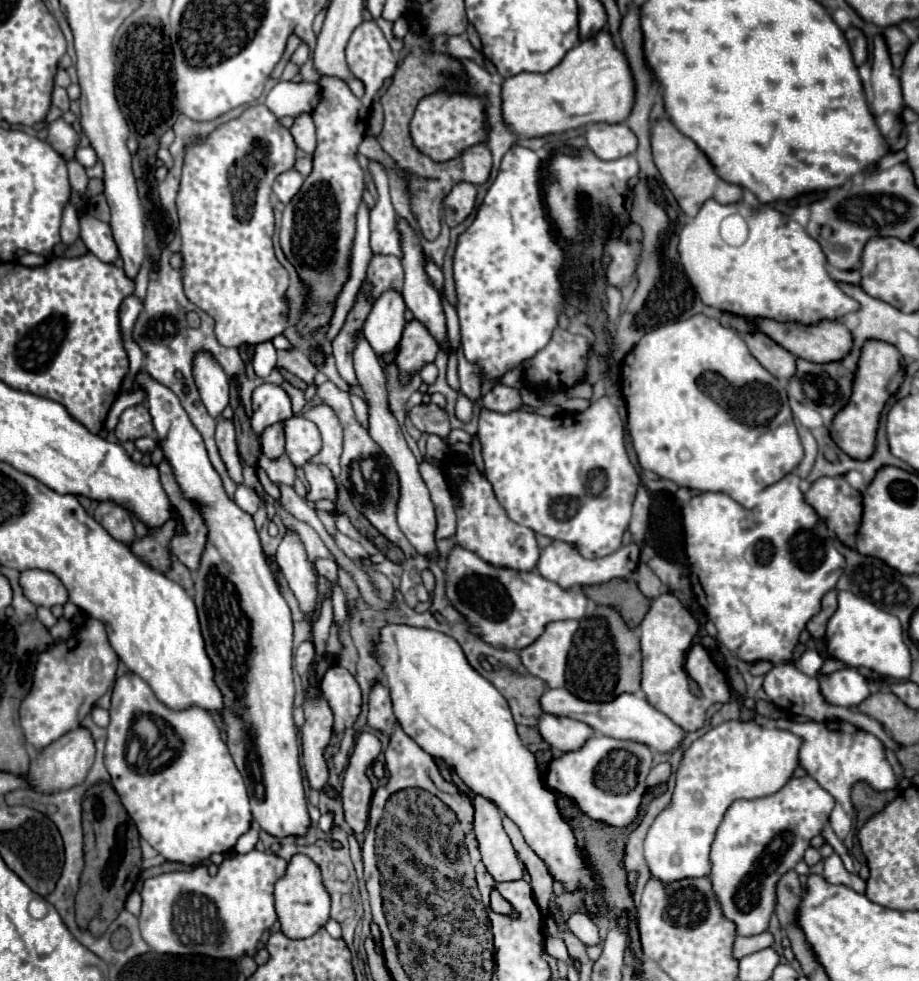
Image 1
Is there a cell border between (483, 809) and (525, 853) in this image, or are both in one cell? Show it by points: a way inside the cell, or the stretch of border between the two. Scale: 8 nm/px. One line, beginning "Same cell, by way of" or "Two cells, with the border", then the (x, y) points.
Two cells, with the border (503, 816), (504, 829), (508, 837), (510, 837), (517, 856), (525, 865), (525, 870)

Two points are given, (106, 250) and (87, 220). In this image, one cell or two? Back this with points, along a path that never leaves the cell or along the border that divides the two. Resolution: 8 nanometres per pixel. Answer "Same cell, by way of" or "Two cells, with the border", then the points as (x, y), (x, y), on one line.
Same cell, by way of (97, 249)

